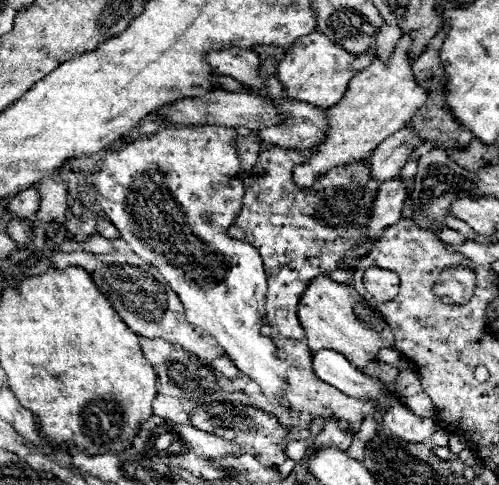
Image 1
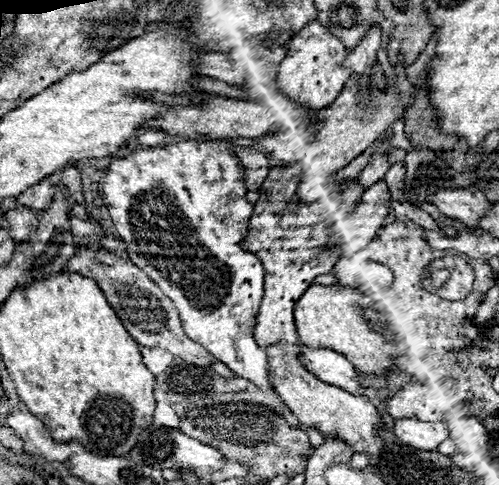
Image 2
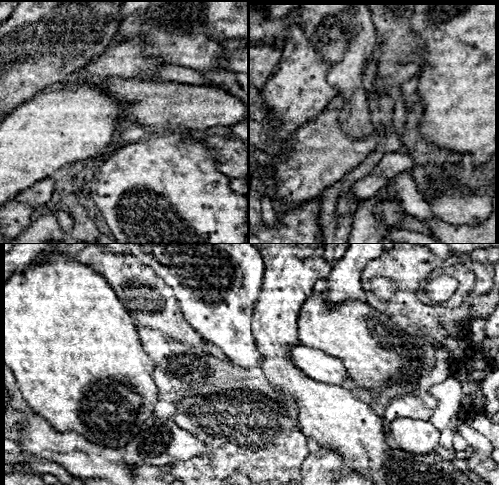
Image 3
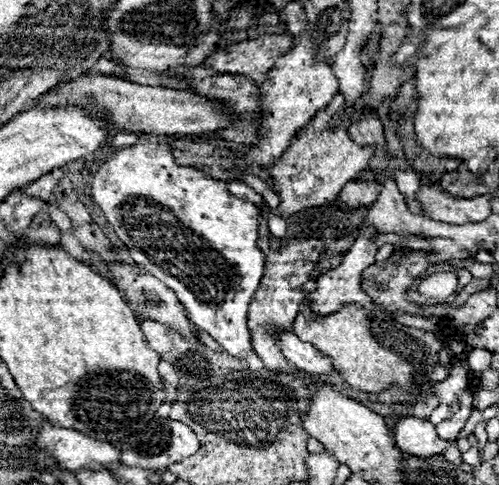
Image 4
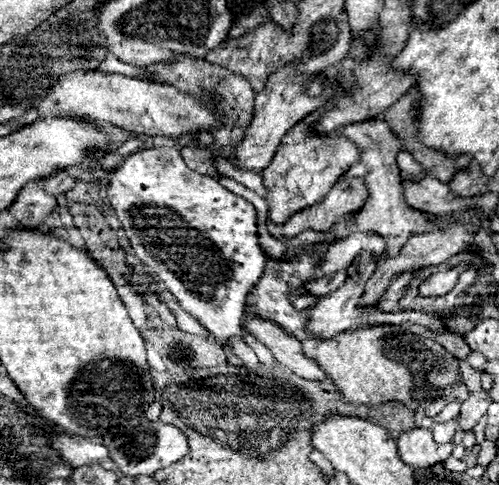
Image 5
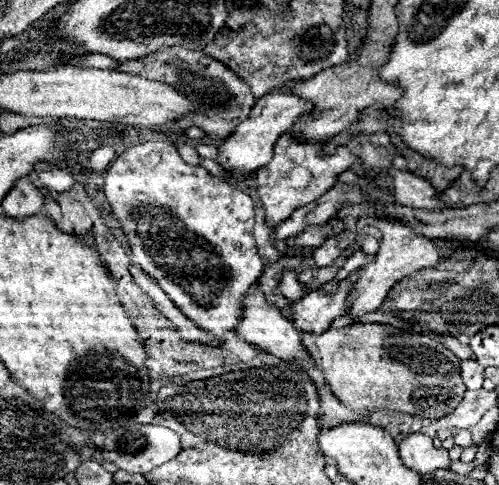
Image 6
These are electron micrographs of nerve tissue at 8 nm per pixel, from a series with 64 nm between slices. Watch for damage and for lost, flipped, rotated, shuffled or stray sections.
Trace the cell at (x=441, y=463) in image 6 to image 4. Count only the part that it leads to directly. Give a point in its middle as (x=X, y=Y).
(x=417, y=438)

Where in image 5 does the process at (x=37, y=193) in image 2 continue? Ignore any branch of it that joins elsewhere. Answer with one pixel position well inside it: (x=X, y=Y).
(x=61, y=182)

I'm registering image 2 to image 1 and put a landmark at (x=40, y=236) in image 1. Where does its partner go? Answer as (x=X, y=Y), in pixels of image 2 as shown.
(x=45, y=240)

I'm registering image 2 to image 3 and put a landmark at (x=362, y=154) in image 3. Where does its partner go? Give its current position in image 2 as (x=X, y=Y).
(x=363, y=147)

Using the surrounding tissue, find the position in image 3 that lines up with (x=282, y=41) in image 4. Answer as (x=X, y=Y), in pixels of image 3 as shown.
(x=277, y=50)

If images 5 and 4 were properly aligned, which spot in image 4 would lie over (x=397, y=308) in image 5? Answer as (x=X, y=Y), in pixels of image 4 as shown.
(x=394, y=302)

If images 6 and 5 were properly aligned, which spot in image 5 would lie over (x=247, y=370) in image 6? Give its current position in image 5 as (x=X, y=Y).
(x=248, y=370)

